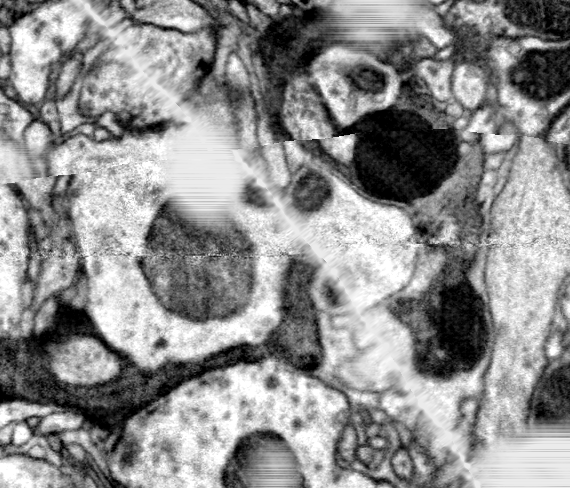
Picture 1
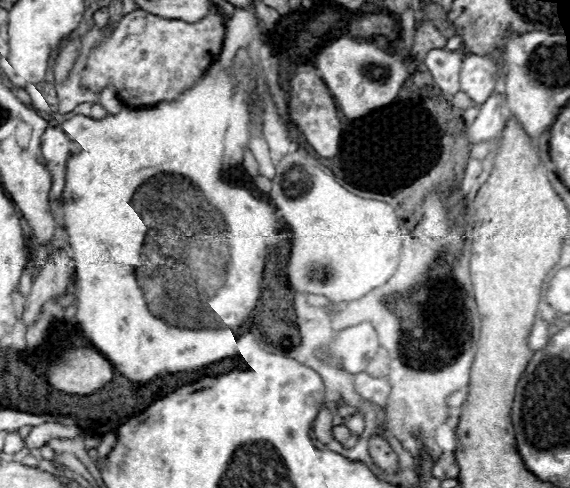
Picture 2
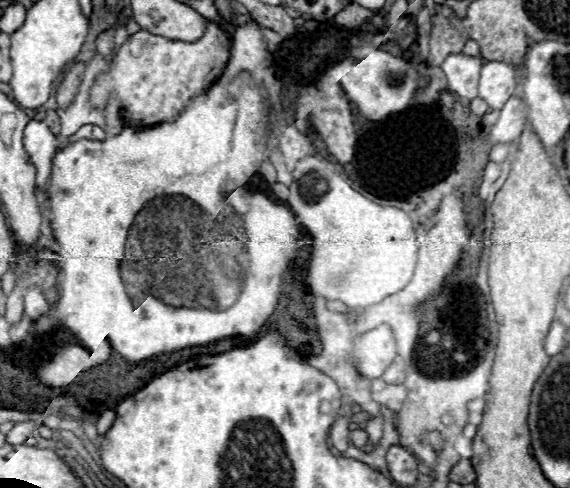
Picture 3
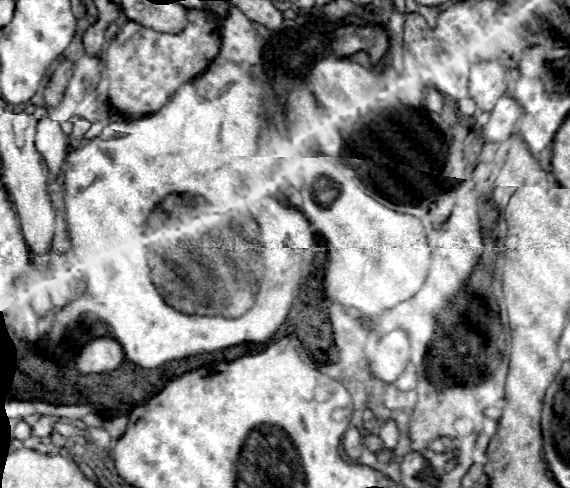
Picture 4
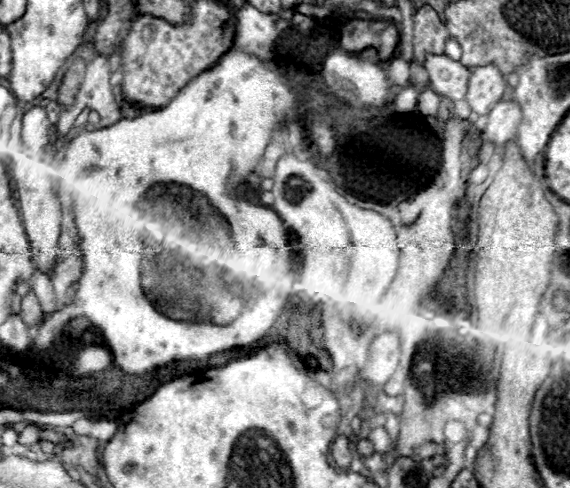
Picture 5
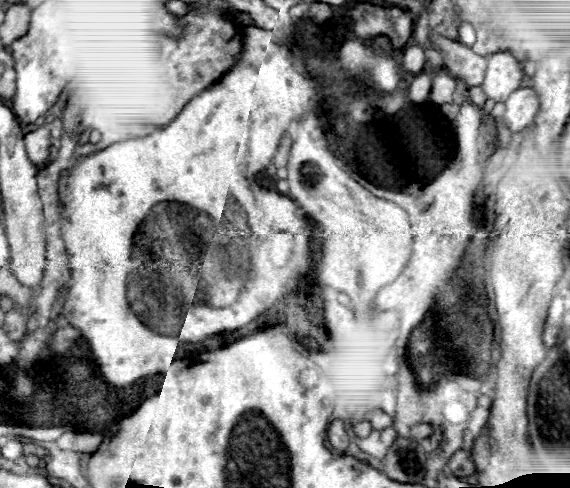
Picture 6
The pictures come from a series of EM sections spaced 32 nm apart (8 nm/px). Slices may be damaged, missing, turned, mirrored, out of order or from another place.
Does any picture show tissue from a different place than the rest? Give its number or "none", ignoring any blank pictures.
none

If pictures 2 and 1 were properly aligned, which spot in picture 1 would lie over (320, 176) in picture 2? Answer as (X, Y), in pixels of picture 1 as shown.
(336, 184)

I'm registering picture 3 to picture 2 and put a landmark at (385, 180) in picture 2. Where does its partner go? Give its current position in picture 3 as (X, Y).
(401, 186)

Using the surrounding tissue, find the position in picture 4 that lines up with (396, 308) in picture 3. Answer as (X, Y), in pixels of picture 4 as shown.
(409, 314)

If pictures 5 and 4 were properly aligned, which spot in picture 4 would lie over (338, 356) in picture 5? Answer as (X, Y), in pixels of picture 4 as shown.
(349, 351)

